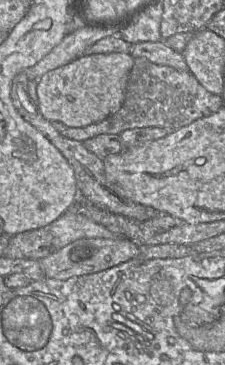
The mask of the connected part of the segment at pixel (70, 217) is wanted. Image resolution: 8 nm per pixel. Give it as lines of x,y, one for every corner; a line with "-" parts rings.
79,202
46,227
52,233
54,251
82,238
117,237
106,227
86,217
79,209

